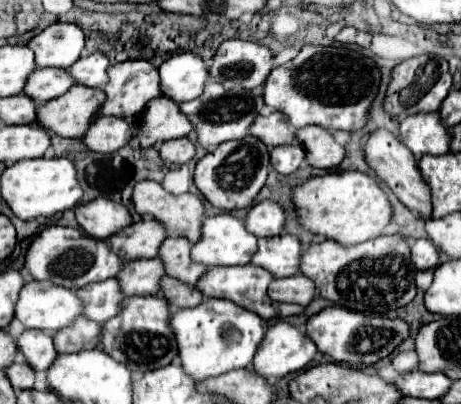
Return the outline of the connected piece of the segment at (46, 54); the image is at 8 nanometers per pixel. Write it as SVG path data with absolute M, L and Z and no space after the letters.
M57 22L33 36L27 46L35 52L35 62L39 68L69 68L83 54L85 34L77 24Z

